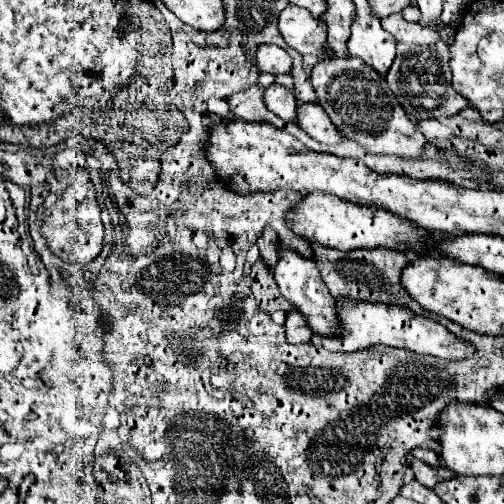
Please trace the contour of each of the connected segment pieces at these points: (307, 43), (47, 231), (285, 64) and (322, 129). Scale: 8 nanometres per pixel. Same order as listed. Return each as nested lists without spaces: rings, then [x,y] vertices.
[[[286,6],[278,18],[278,30],[286,44],[294,48],[300,56],[320,56],[326,48],[324,22],[312,18],[308,10],[298,6]]]
[[[78,172],[74,182],[64,190],[52,214],[46,218],[42,226],[42,234],[48,240],[50,250],[66,262],[88,264],[98,256],[102,248],[102,240],[104,240],[104,226],[100,220],[100,206],[94,194],[94,186],[88,180],[86,172]]]
[[[264,44],[258,46],[256,50],[256,68],[260,72],[268,72],[268,74],[288,74],[292,66],[292,58],[278,46],[274,44]]]
[[[300,104],[296,112],[296,124],[316,142],[320,144],[336,144],[340,142],[338,130],[332,126],[330,118],[318,104]]]

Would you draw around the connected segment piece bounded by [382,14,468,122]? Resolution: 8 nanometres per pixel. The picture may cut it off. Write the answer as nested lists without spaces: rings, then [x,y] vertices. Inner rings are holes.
[[[390,14],[388,18],[382,18],[382,26],[396,38],[396,58],[386,74],[386,82],[396,94],[398,102],[404,106],[406,114],[414,122],[422,122],[428,118],[450,118],[460,114],[468,106],[468,100],[458,94],[448,82],[450,54],[438,32],[434,28],[428,30],[420,24],[406,22],[402,14]]]

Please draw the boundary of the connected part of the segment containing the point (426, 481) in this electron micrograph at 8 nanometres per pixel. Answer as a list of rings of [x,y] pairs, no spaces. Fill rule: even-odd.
[[[412,458],[412,462],[410,462],[410,470],[414,472],[414,478],[416,478],[420,484],[428,486],[428,488],[434,488],[436,482],[444,482],[444,480],[456,476],[456,474],[452,474],[452,470],[448,470],[448,468],[432,468],[432,466],[428,466],[426,462],[416,460],[416,458]]]

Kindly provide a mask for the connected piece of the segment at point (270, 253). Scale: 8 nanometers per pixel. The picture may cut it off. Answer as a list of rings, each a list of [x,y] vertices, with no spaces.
[[[272,228],[264,230],[262,236],[258,238],[258,248],[260,248],[260,258],[268,268],[274,268],[278,262],[278,238]]]

